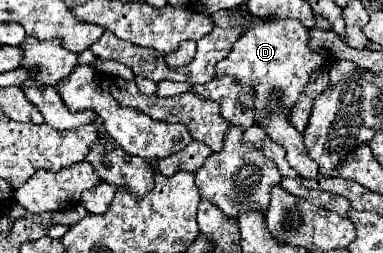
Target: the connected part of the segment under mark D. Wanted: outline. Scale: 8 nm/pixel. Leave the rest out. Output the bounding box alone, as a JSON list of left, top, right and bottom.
[215,19,325,179]

